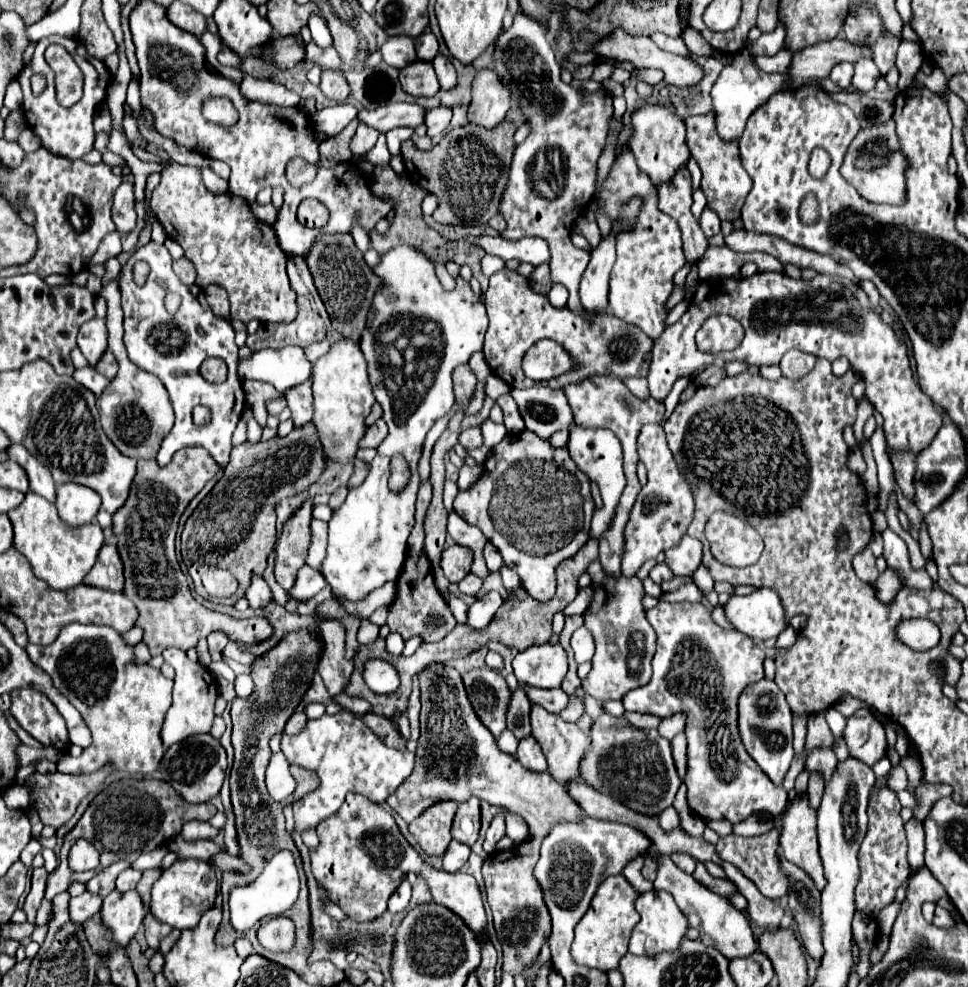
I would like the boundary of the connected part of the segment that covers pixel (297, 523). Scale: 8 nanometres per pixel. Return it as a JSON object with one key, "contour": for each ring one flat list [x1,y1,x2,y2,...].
{"contour":[[308,499,302,509,284,525,284,533,276,547,276,581,286,593,294,587,296,573,304,567,308,545,310,545,310,519,312,519,312,499]]}

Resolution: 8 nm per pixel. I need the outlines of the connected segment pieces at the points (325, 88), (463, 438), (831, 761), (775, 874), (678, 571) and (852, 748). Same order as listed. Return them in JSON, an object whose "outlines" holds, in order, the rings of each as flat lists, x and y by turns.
{"outlines":[[[326,69,322,71,322,81,320,81,320,89,326,97,334,99,334,101,344,101,350,95,350,85,344,77,344,71,340,69]],[[476,425,476,427,468,427,468,429,464,429,462,433,460,433,460,445,464,447,464,449,476,449,476,447,480,447,482,445,482,433,480,433,480,425]],[[814,751,814,755,806,757,806,769,808,773,820,773,824,777,824,783,830,781,838,765,838,759,834,751]],[[768,831,764,835,750,837,750,839,742,839,738,835,728,835,728,837,722,837,716,845,718,855,724,861,730,861,732,865,736,865,758,887,758,891,768,899,780,899,782,895,786,895,786,875,782,875,782,871,778,867,776,849,778,849,778,831]],[[688,535,682,537,682,543,666,551,666,565,674,575,692,575,702,561,702,543]],[[872,715,848,717,842,737,848,745,850,755,864,761,866,765,874,765,878,759,886,755,888,743,884,727]]]}

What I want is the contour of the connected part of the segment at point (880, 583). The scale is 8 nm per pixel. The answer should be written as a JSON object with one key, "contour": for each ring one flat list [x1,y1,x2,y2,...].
{"contour":[[886,569,884,573,880,573,874,589,880,601,890,603,896,597,896,593,902,589,902,583,900,583,900,577,892,573,892,569]]}

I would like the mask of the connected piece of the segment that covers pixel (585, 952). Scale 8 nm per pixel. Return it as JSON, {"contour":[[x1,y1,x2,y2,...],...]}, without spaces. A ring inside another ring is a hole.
{"contour":[[614,875,598,887,590,911,580,919,576,927,576,937,572,943,572,957,578,965,584,967,596,967,600,971,612,971,618,967,620,959,628,953,628,939,634,929,634,925,640,921,640,915,634,909,634,901,638,897,638,891,626,881,624,875]]}

